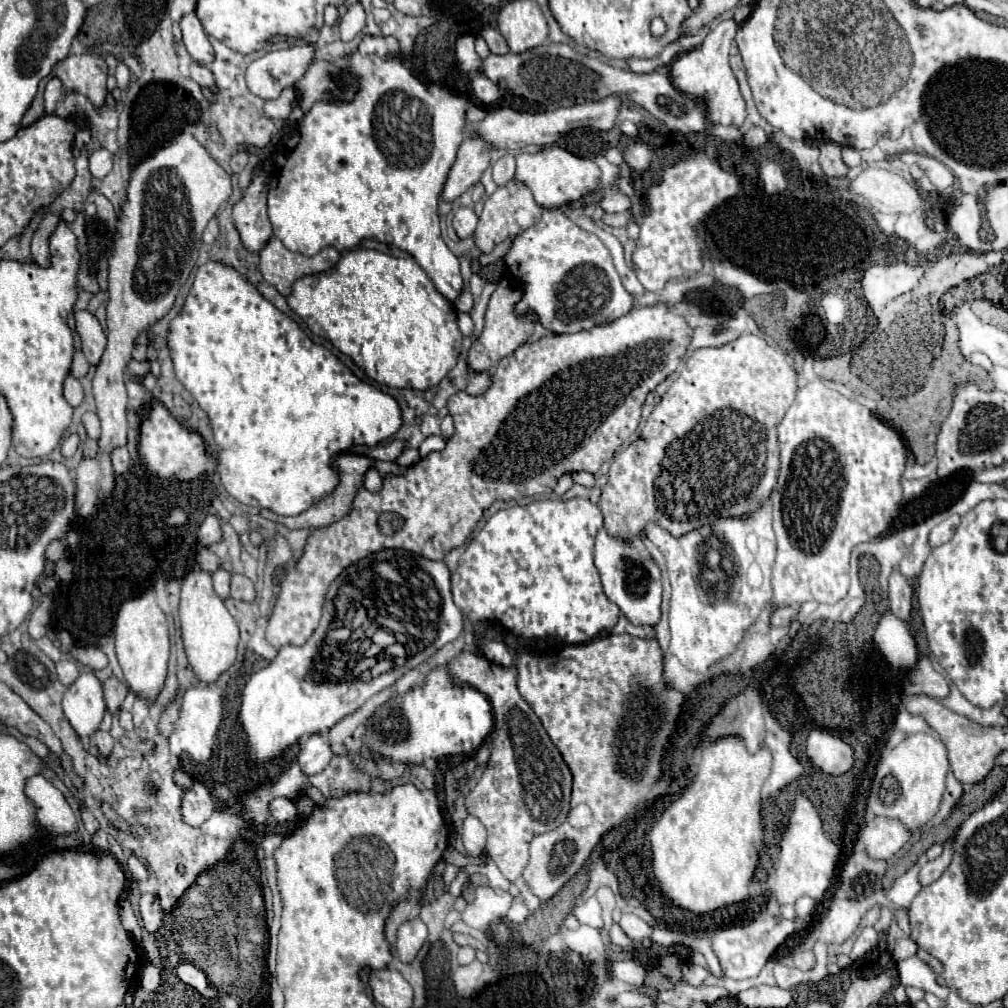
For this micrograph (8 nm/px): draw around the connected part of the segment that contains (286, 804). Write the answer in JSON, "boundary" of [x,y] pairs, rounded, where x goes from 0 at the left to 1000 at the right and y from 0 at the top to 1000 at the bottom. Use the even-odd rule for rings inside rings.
{"boundary":[[[283,791],[273,793],[273,795],[267,799],[267,805],[269,805],[269,809],[271,809],[277,816],[283,816],[283,814],[295,811],[295,799],[293,799],[293,795],[283,793]]]}

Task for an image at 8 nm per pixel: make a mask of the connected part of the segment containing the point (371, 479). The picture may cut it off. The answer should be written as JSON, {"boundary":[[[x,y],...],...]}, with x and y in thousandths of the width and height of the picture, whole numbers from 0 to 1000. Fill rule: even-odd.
{"boundary":[[[372,463],[364,465],[364,469],[362,469],[362,473],[360,473],[360,483],[362,483],[364,487],[372,487],[372,485],[376,485],[376,481],[378,481],[378,471],[376,471],[376,467],[374,467]]]}

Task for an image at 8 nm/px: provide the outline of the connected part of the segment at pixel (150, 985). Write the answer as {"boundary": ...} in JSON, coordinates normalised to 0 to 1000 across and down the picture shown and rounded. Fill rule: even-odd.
{"boundary":[[[146,955],[142,957],[142,963],[140,963],[140,979],[144,983],[154,983],[158,979],[158,961],[152,957],[152,955]]]}

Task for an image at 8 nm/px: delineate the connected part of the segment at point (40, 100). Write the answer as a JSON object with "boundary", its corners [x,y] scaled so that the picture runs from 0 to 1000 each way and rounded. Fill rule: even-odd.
{"boundary":[[[43,77],[38,86],[37,96],[35,96],[35,100],[33,100],[33,104],[31,104],[31,108],[25,112],[25,116],[23,116],[23,120],[21,120],[21,126],[29,126],[31,122],[35,122],[37,118],[41,118],[43,114],[45,114],[45,106],[44,106],[44,90],[50,77]]]}

